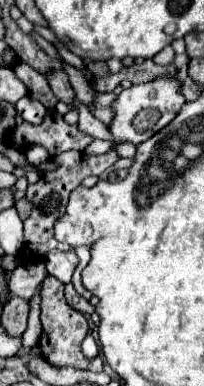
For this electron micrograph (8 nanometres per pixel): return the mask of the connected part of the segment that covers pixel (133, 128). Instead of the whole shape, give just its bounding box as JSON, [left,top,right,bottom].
[109,78,185,144]

